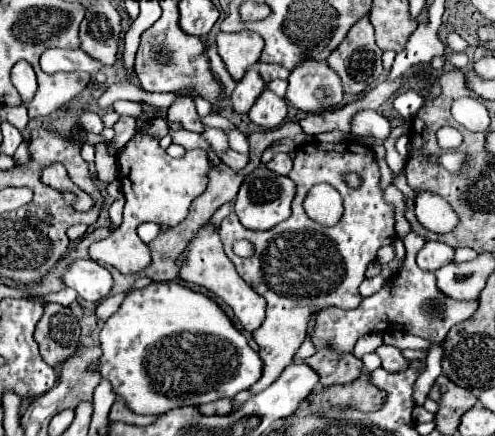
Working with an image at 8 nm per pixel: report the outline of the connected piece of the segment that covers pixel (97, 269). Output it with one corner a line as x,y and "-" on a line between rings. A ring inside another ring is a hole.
88,259
70,265
70,269
64,273
64,283
86,301
98,303
108,297
112,289
112,275
106,267

